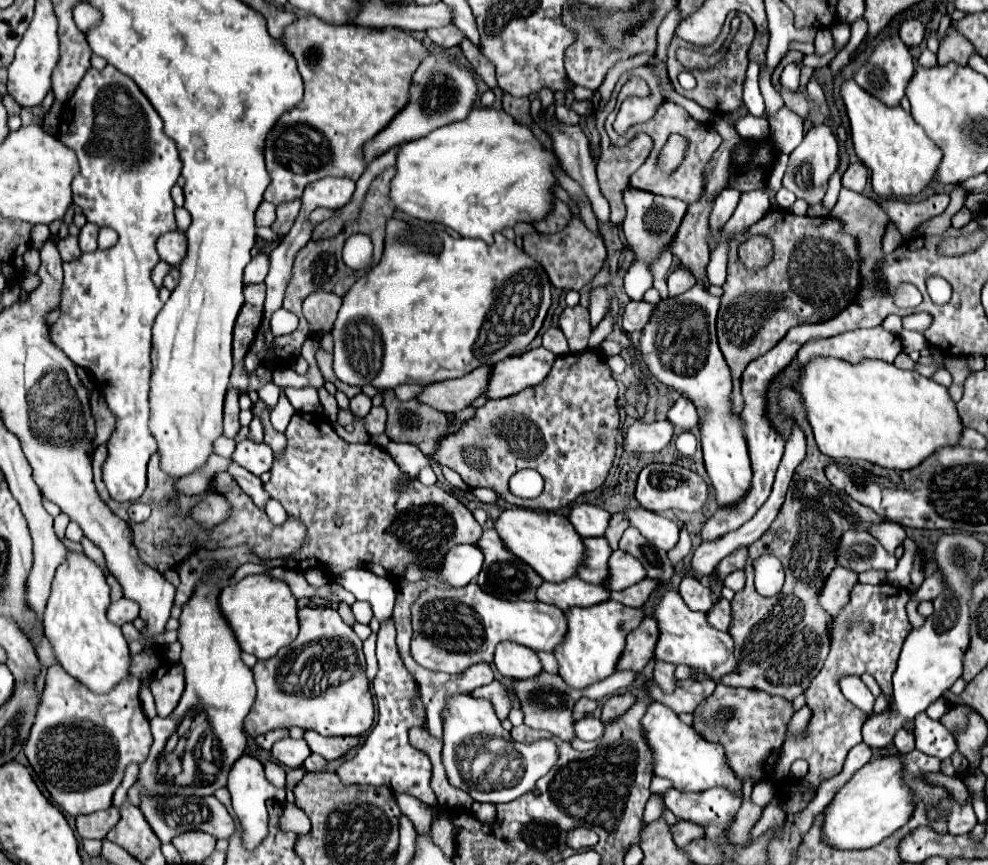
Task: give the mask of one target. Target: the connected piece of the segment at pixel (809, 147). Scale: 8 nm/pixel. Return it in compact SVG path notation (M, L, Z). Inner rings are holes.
M813 125L801 145L789 155L789 165L783 177L783 187L793 191L799 199L805 199L809 205L815 205L819 201L823 201L825 193L827 193L827 181L831 177L831 173L839 167L839 157L837 157L837 137L831 131L829 125Z

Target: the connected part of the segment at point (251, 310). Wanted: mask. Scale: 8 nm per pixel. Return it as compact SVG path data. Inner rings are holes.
M265 283L259 285L245 285L245 305L239 311L235 331L233 331L233 373L231 385L237 389L247 387L249 373L243 369L243 357L249 351L255 331L261 327L263 319L263 301L265 301Z

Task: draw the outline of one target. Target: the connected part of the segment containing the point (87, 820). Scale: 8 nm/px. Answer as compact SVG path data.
M111 807L105 811L97 811L91 815L77 817L77 833L85 839L103 839L119 821L119 807Z

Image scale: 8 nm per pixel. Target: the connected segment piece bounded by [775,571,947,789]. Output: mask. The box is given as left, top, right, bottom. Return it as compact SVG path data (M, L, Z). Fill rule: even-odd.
M935 571L931 577L925 577L923 585L911 593L907 589L897 589L891 583L879 583L879 585L863 585L857 583L851 589L849 603L837 613L837 617L831 623L829 629L829 641L831 651L823 665L823 669L817 673L817 677L811 681L811 685L805 689L807 707L813 711L811 723L809 723L809 735L807 739L795 739L785 741L777 767L775 777L787 777L789 767L795 759L805 759L809 763L809 773L803 781L807 781L807 787L819 787L823 779L835 777L843 769L845 755L851 747L861 743L861 725L865 721L865 713L859 711L851 701L847 701L837 687L837 679L841 675L863 675L869 673L877 679L881 685L882 693L891 695L891 675L897 667L897 657L901 653L903 641L911 633L911 623L907 619L905 605L909 601L933 601L945 591L945 579L943 571Z

